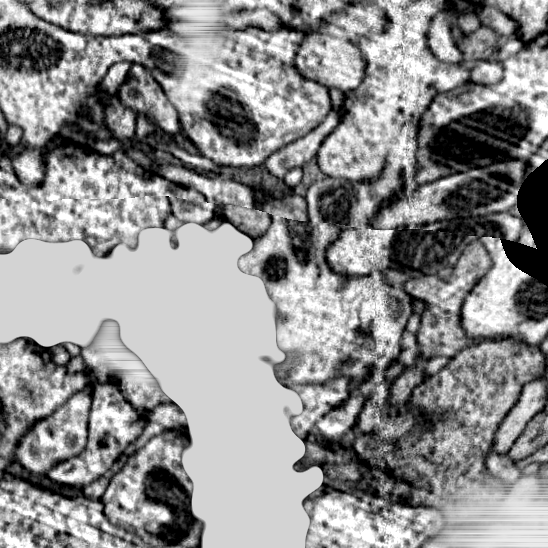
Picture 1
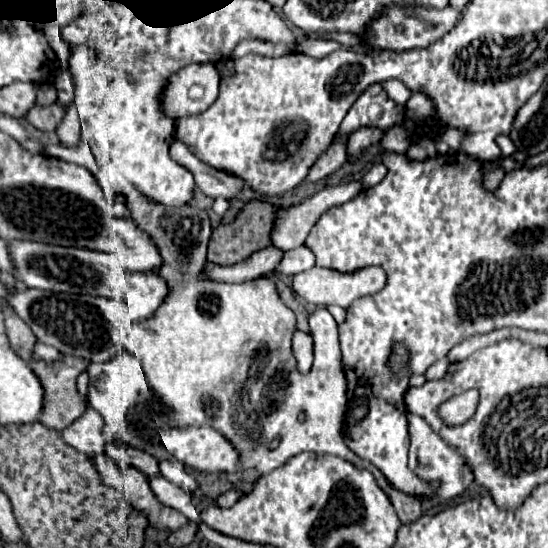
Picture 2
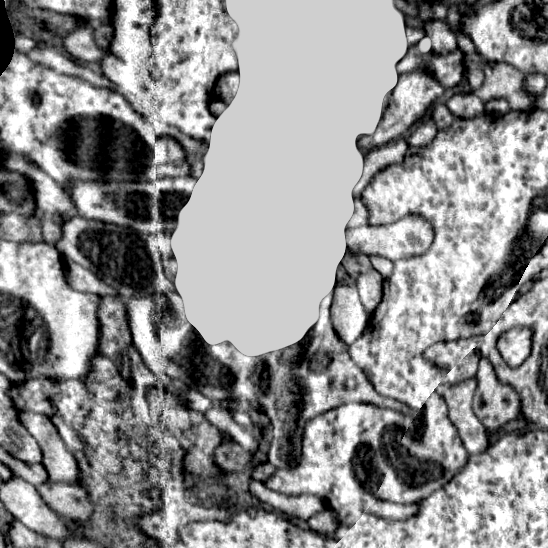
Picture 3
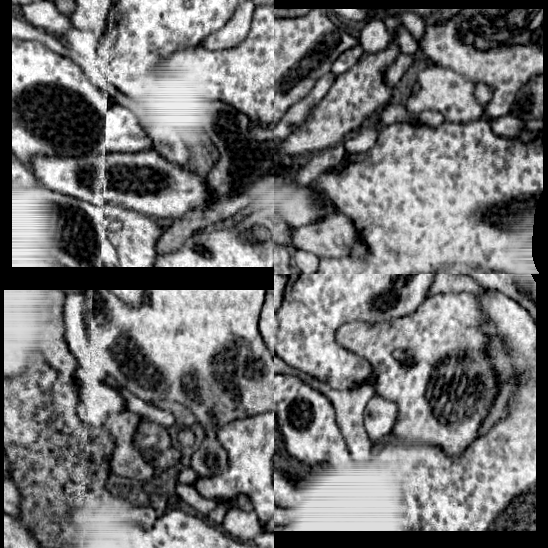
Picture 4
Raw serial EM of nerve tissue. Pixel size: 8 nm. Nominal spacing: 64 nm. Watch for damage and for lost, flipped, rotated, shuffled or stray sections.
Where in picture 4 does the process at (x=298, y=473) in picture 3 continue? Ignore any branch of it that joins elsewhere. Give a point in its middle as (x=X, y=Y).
(x=282, y=435)

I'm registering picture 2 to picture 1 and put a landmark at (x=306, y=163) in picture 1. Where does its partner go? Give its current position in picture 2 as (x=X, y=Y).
(x=210, y=193)

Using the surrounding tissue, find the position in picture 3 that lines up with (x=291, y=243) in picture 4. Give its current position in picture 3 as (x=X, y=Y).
(x=363, y=242)

